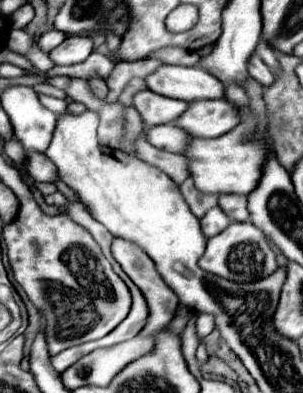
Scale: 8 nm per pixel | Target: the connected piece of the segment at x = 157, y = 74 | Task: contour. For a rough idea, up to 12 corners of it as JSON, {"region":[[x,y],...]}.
{"region":[[160,65],[150,91],[190,101],[220,99],[222,83],[200,67]]}

